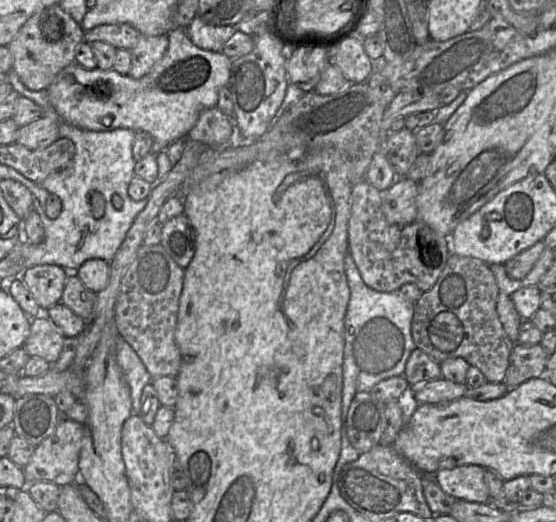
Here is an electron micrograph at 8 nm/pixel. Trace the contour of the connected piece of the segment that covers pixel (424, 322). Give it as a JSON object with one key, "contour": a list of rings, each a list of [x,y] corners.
{"contour":[[[451,252],[435,285],[423,292],[419,300],[414,303],[411,333],[416,348],[438,364],[451,358],[463,358],[470,365],[479,368],[488,382],[503,382],[515,343],[509,338],[497,313],[499,292],[495,276],[487,263]]]}

